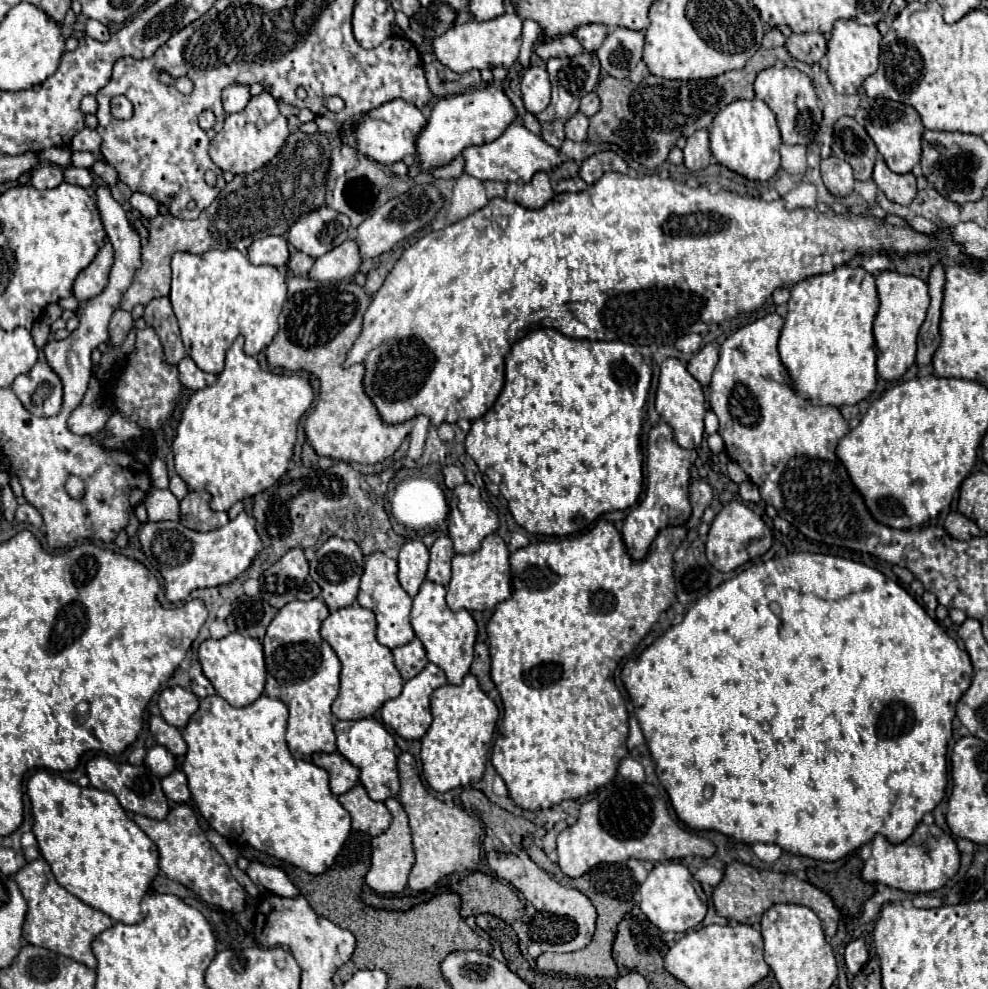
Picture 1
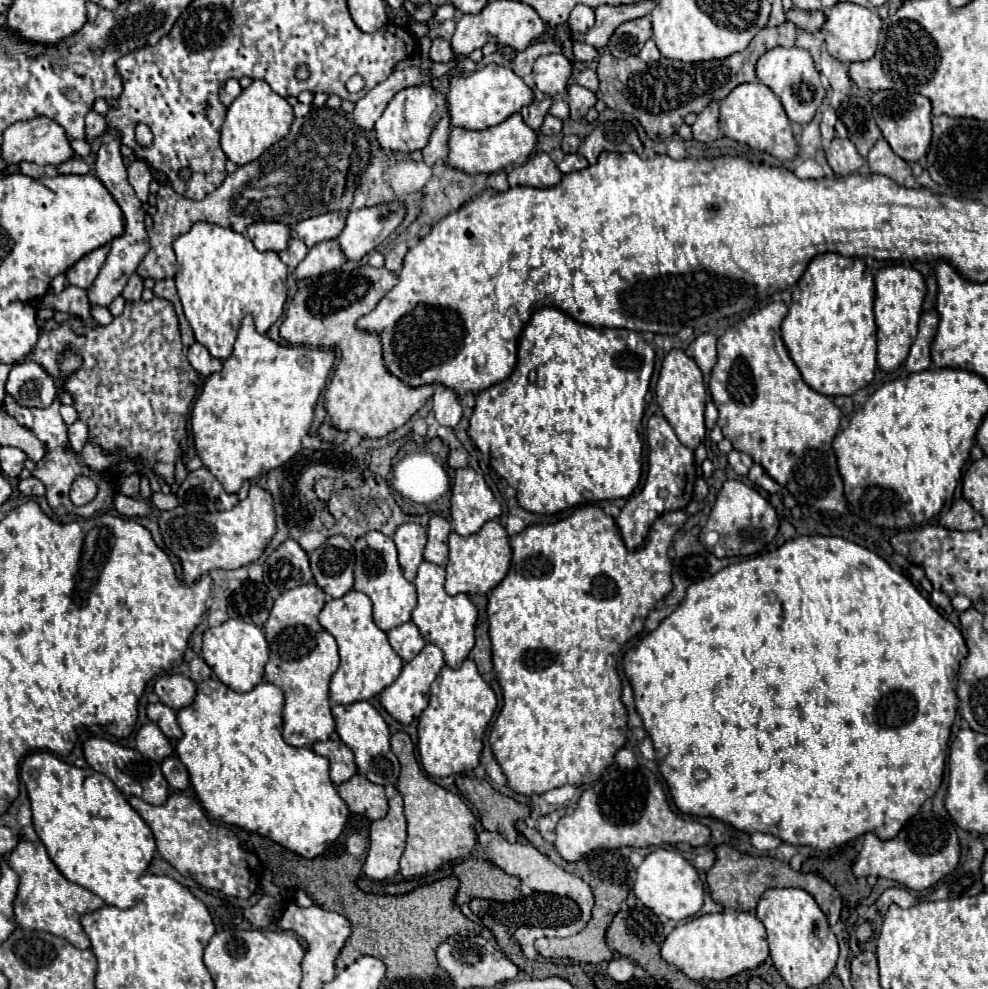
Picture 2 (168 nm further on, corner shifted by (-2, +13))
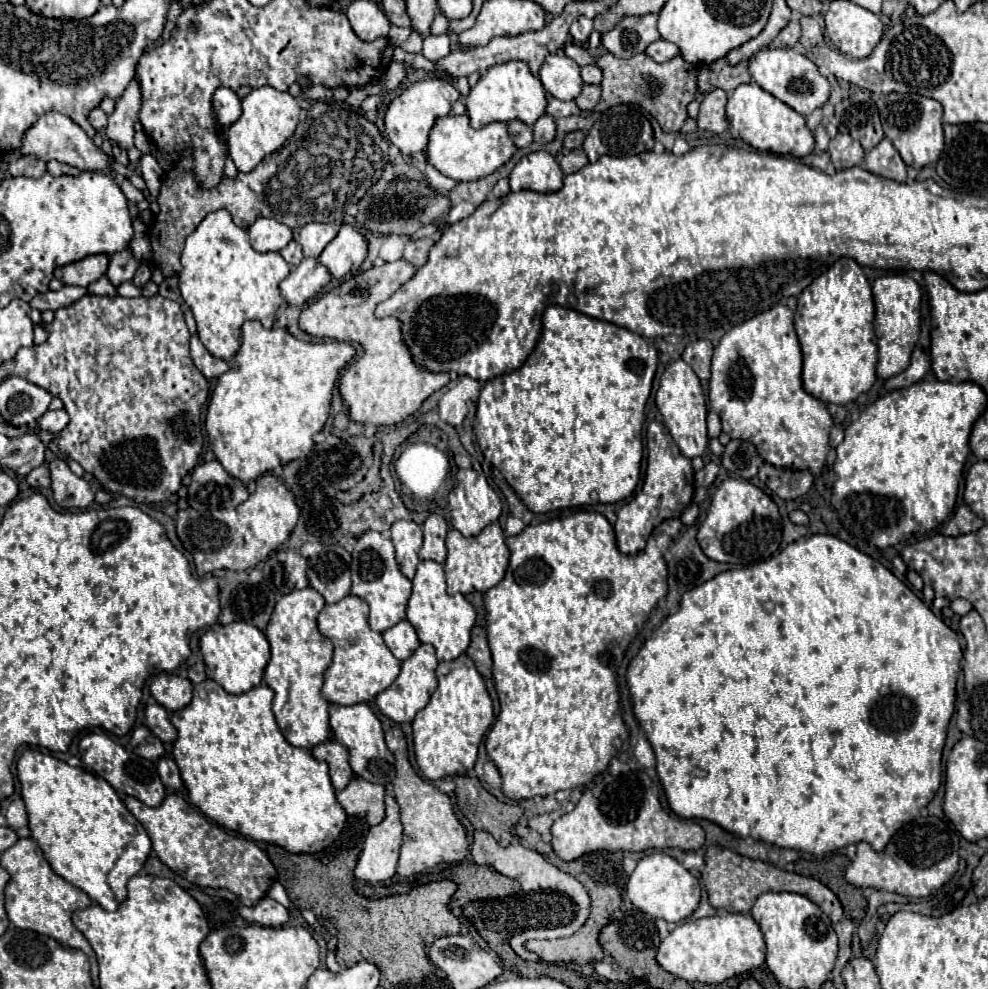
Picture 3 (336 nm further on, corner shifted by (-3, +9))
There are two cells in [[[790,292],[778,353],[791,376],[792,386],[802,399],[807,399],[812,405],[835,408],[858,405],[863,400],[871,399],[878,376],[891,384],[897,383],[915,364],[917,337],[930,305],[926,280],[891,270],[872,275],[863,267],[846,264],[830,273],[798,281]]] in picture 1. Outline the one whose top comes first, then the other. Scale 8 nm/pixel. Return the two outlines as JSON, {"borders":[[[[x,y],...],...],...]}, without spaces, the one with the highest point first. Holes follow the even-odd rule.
{"borders":[[[[846,264],[836,267],[830,273],[813,275],[798,281],[790,292],[778,353],[797,393],[812,405],[835,408],[858,405],[863,400],[871,399],[878,380],[877,344],[873,336],[873,322],[879,310],[876,275],[868,273],[863,267]]],[[[885,270],[876,275],[876,288],[879,298],[879,310],[873,322],[877,344],[876,370],[878,376],[893,384],[901,381],[903,374],[915,364],[917,337],[930,305],[928,282],[917,276]]]]}

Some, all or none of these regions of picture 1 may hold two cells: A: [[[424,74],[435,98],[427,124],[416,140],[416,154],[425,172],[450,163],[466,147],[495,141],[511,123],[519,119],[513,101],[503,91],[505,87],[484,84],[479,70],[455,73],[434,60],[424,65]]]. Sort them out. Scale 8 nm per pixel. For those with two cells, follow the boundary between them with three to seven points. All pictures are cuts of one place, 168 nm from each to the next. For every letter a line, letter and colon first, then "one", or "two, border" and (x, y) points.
A: two, border (483, 84), (458, 94), (450, 94), (435, 99)

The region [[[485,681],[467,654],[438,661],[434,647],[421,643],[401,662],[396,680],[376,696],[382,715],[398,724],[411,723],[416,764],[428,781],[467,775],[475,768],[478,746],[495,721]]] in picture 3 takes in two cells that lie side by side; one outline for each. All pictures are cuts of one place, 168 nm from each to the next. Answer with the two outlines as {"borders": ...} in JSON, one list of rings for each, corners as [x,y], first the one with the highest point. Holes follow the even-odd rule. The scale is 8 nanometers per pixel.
{"borders":[[[[421,643],[407,660],[401,662],[400,674],[396,680],[376,696],[375,703],[378,710],[395,723],[411,723],[422,708],[430,701],[432,693],[438,687],[435,670],[438,666],[436,652],[432,645]]],[[[465,653],[458,658],[438,661],[435,670],[438,687],[430,701],[411,722],[414,754],[421,776],[428,781],[470,774],[477,762],[478,746],[485,739],[495,715],[485,679]]]]}

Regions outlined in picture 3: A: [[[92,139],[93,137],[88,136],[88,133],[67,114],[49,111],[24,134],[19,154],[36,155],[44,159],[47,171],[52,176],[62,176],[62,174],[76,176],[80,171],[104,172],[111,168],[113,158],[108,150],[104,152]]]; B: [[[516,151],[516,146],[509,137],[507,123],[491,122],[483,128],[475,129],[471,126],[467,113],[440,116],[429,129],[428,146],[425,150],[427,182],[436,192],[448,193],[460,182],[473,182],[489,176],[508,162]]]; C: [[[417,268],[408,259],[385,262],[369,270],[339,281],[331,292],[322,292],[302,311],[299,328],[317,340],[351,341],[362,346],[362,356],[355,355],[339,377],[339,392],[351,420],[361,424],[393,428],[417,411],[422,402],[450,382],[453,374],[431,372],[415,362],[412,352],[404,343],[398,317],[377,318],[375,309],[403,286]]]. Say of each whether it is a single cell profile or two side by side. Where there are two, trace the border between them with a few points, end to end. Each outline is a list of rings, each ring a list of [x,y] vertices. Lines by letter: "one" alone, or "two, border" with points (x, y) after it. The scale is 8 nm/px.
A: two, border (46, 162), (50, 159), (57, 159), (81, 170)
B: two, border (426, 163), (431, 163), (441, 173), (458, 182)
C: one

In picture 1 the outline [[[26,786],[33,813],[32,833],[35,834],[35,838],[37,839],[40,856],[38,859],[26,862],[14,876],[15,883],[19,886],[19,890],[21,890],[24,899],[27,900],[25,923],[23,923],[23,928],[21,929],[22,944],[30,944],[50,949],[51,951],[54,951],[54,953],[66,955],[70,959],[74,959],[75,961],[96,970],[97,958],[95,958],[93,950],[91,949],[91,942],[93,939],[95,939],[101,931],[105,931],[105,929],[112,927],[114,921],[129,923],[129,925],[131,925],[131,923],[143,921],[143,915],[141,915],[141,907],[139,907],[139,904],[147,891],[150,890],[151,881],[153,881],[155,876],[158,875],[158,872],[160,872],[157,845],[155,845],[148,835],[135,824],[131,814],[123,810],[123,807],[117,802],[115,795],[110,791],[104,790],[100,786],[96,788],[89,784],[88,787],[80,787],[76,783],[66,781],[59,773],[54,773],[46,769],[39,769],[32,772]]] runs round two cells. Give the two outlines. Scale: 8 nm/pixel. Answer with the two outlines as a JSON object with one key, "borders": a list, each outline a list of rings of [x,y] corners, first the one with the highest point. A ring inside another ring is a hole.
{"borders":[[[[46,769],[32,772],[26,786],[33,813],[32,833],[37,839],[40,856],[51,867],[57,883],[83,903],[109,915],[113,921],[129,925],[143,921],[139,904],[150,890],[151,881],[160,872],[159,851],[135,824],[131,814],[123,810],[115,795],[100,786],[96,788],[89,784],[88,787],[80,787],[66,781],[59,773]]],[[[43,856],[26,862],[20,871],[15,873],[14,879],[27,900],[25,923],[21,929],[22,944],[50,949],[96,970],[97,958],[93,955],[91,942],[101,931],[114,925],[113,919],[103,911],[83,903],[81,899],[61,887]]]]}

